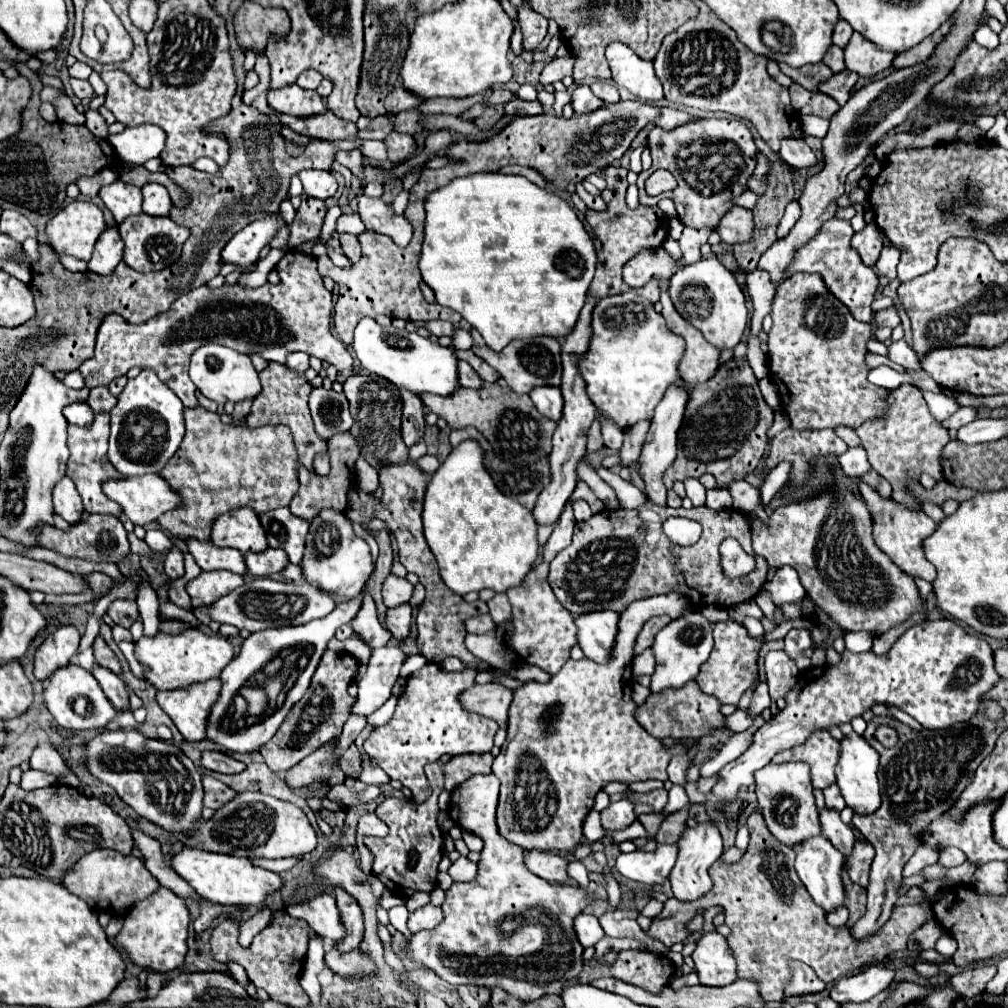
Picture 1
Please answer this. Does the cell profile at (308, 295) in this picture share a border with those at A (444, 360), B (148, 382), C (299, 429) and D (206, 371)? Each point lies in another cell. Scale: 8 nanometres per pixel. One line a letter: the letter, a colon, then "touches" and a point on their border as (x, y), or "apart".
A: touches (352, 353)
B: touches (166, 385)
C: touches (276, 362)
D: touches (205, 344)

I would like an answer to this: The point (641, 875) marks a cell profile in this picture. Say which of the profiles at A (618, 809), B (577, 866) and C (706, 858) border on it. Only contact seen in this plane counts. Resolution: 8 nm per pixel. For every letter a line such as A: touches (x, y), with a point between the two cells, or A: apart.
A: apart
B: apart
C: touches (675, 861)

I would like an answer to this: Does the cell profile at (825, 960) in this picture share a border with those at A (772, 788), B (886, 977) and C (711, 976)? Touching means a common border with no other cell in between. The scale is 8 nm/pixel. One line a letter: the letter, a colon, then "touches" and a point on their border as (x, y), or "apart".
A: touches (772, 832)
B: touches (845, 975)
C: touches (733, 956)

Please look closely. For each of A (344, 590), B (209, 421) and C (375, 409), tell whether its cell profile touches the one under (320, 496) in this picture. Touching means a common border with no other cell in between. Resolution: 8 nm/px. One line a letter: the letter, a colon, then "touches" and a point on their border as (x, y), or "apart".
A: touches (327, 509)
B: touches (298, 481)
C: touches (355, 441)

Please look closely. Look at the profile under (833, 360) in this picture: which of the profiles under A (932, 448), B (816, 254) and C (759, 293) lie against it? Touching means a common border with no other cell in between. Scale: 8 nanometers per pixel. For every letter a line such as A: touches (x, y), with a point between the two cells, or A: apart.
A: touches (877, 415)
B: touches (833, 294)
C: touches (772, 300)

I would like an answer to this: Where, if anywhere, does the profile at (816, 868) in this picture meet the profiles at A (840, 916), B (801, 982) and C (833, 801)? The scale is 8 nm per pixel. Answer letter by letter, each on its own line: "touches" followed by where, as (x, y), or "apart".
A: touches (836, 908)
B: apart
C: apart

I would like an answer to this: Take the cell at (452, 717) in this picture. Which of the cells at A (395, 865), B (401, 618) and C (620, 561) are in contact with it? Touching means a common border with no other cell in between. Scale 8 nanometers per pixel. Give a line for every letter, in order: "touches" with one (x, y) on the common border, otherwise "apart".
A: touches (427, 780)
B: apart
C: apart

